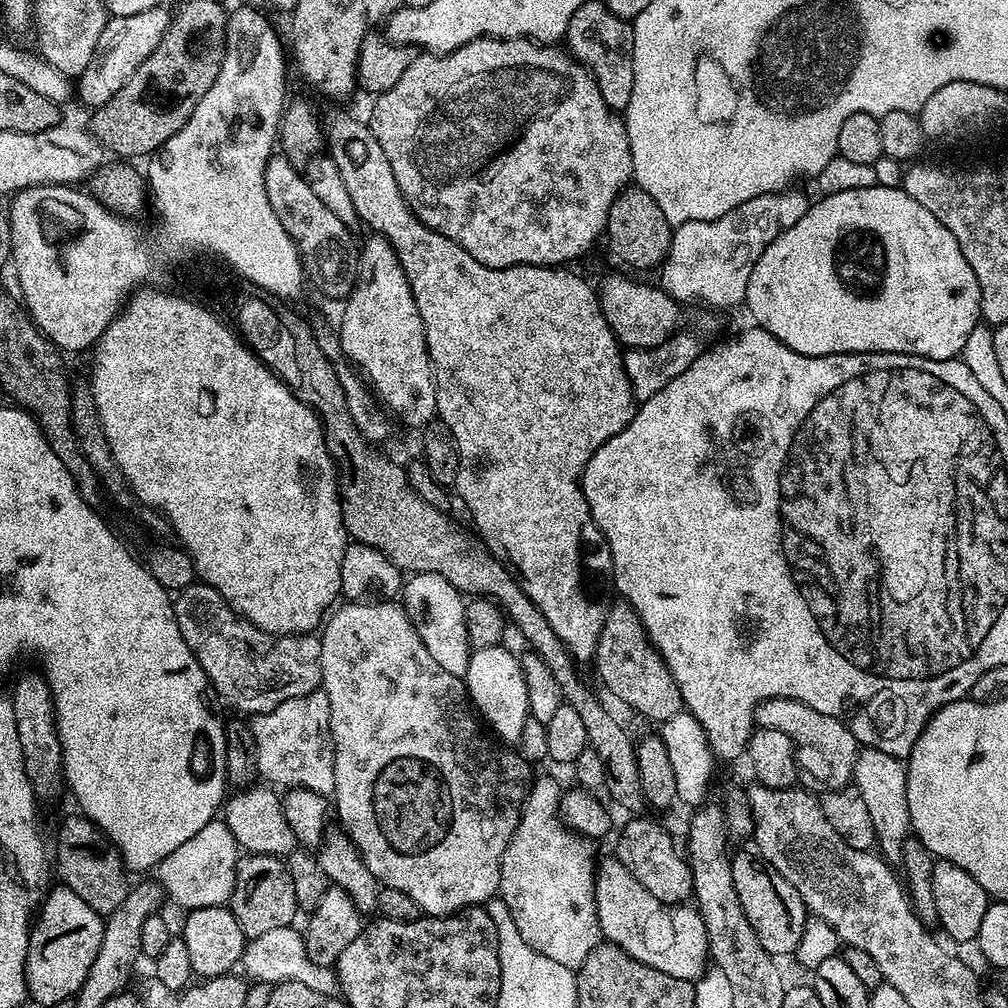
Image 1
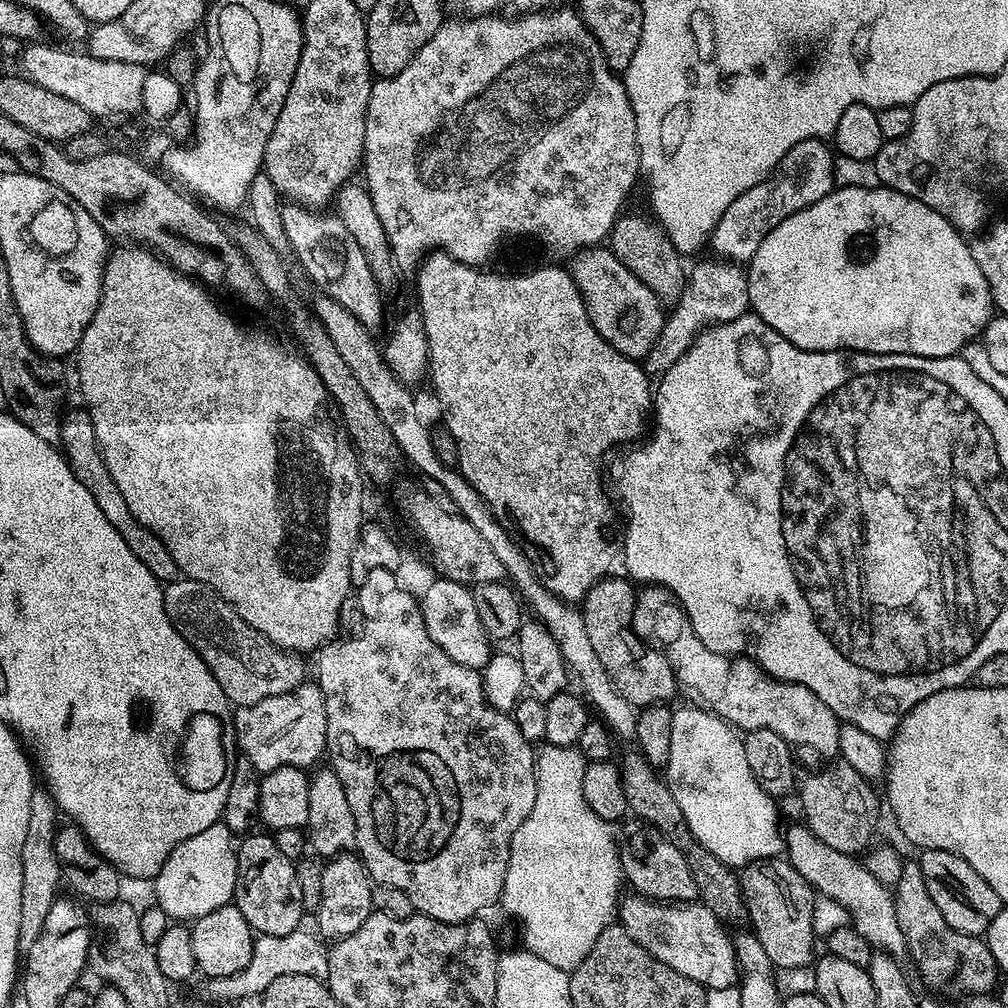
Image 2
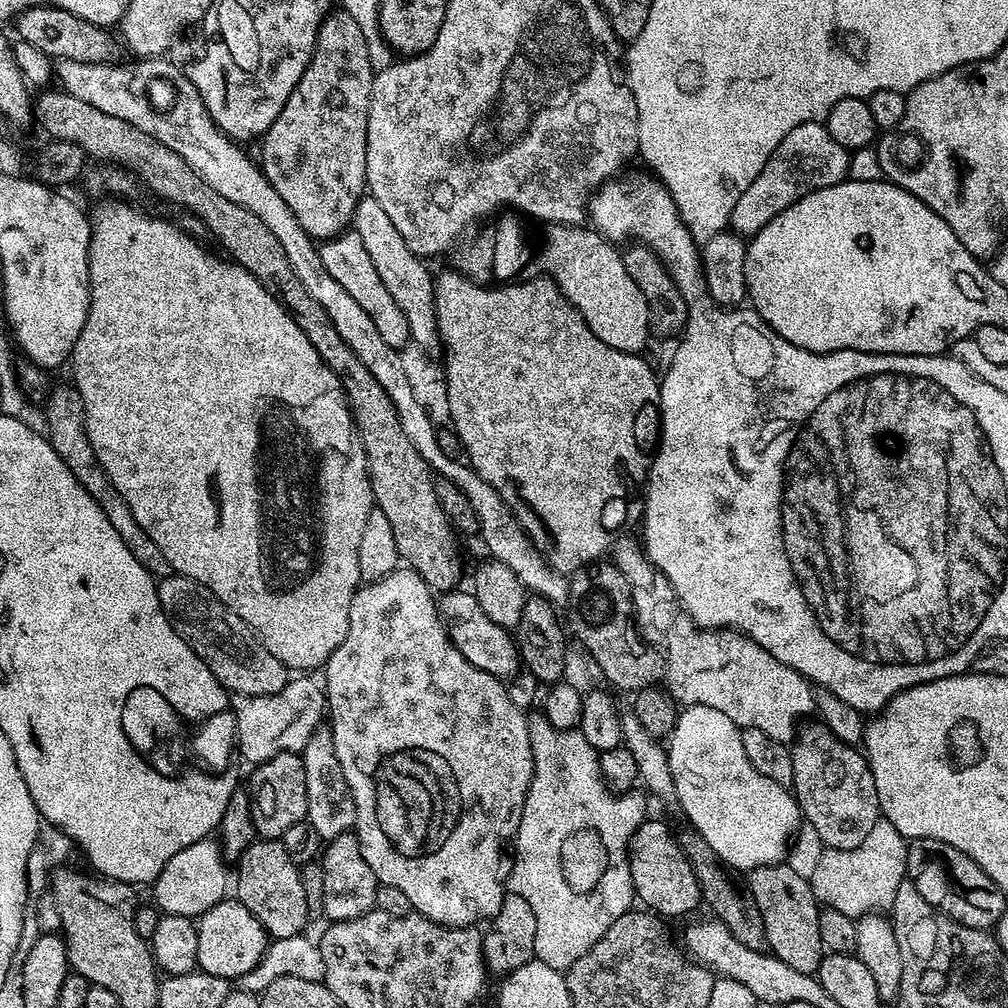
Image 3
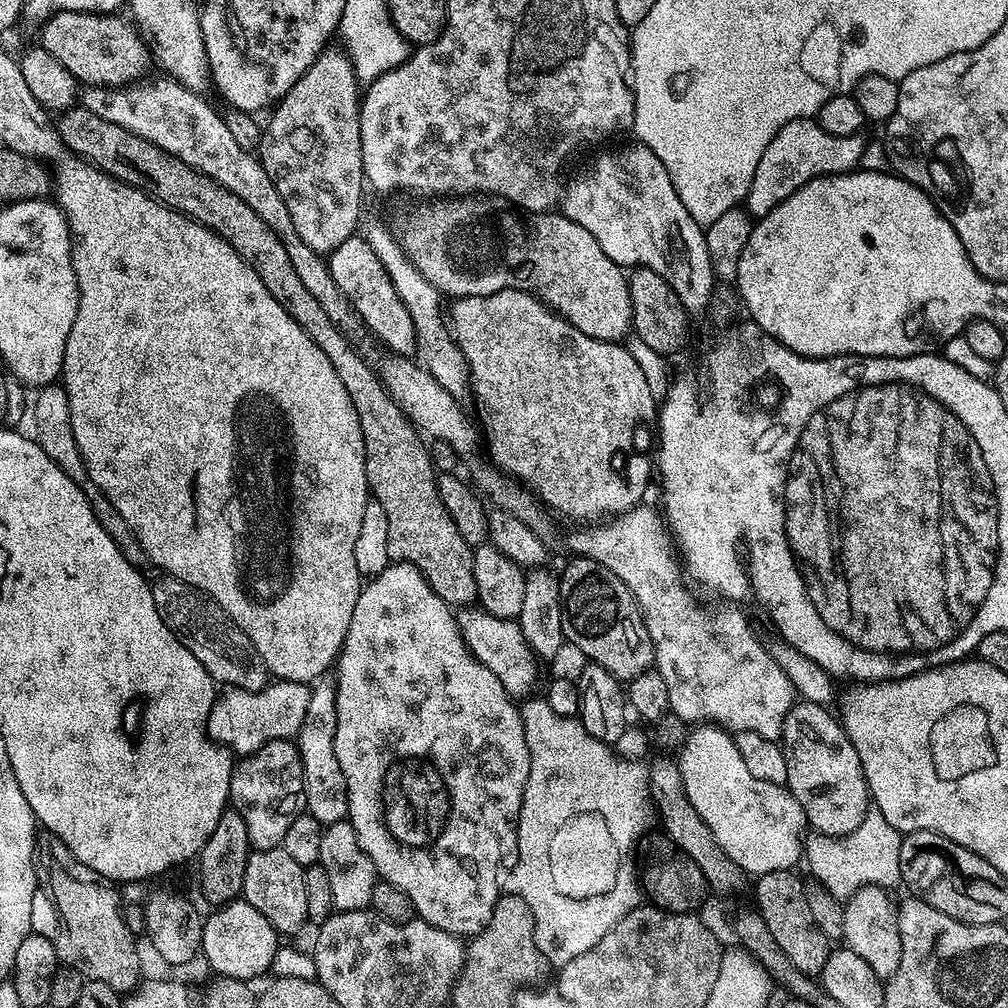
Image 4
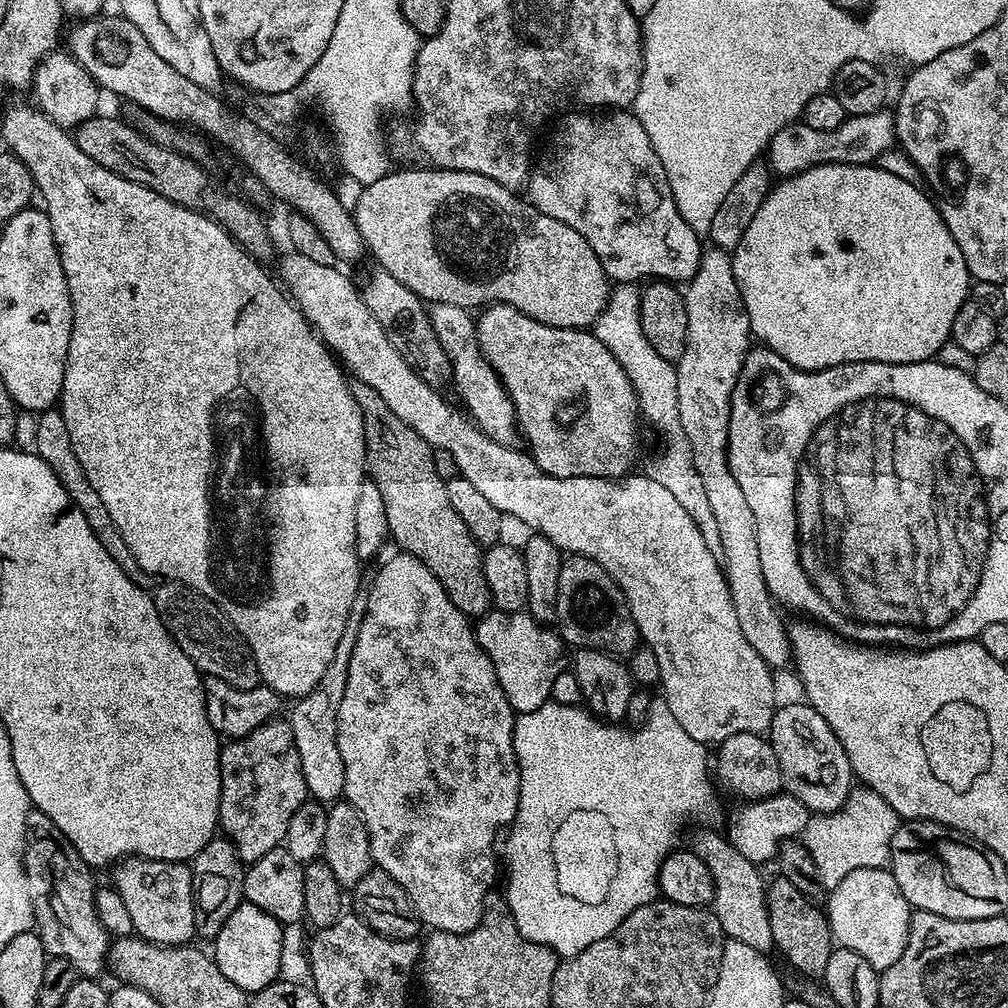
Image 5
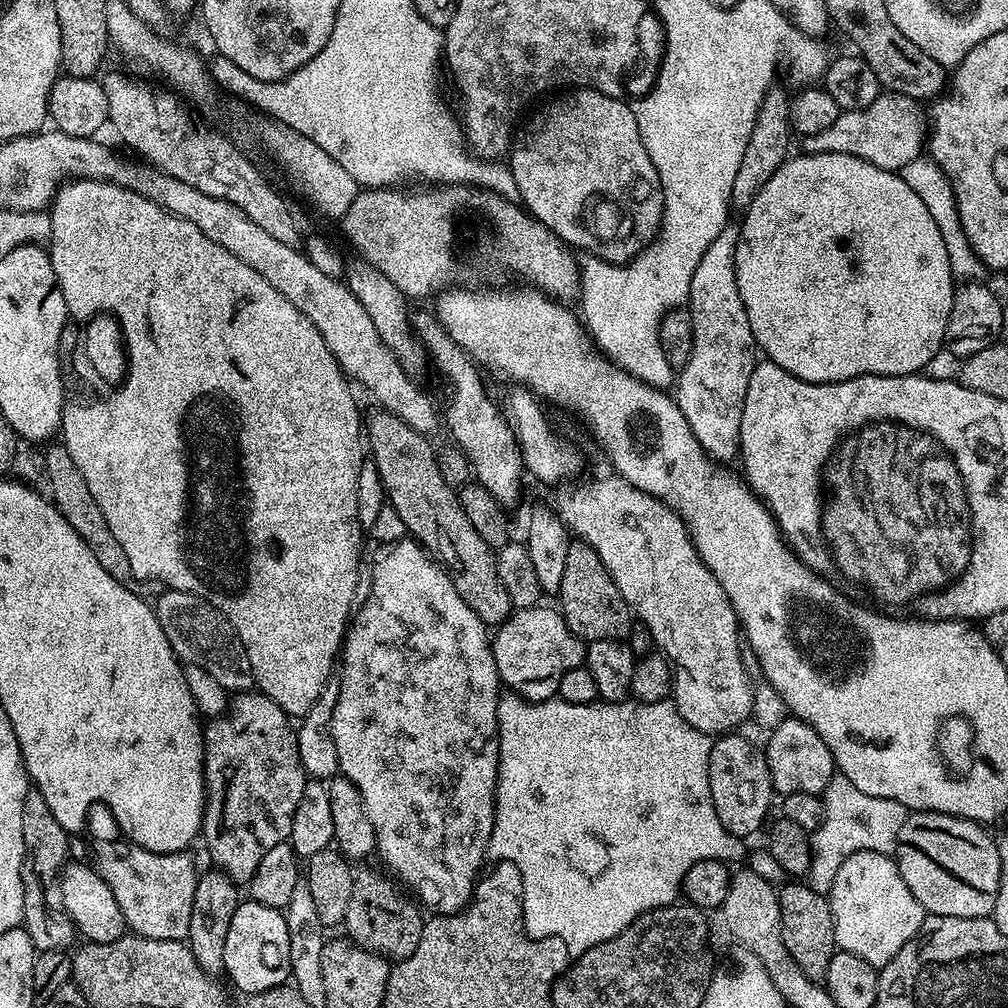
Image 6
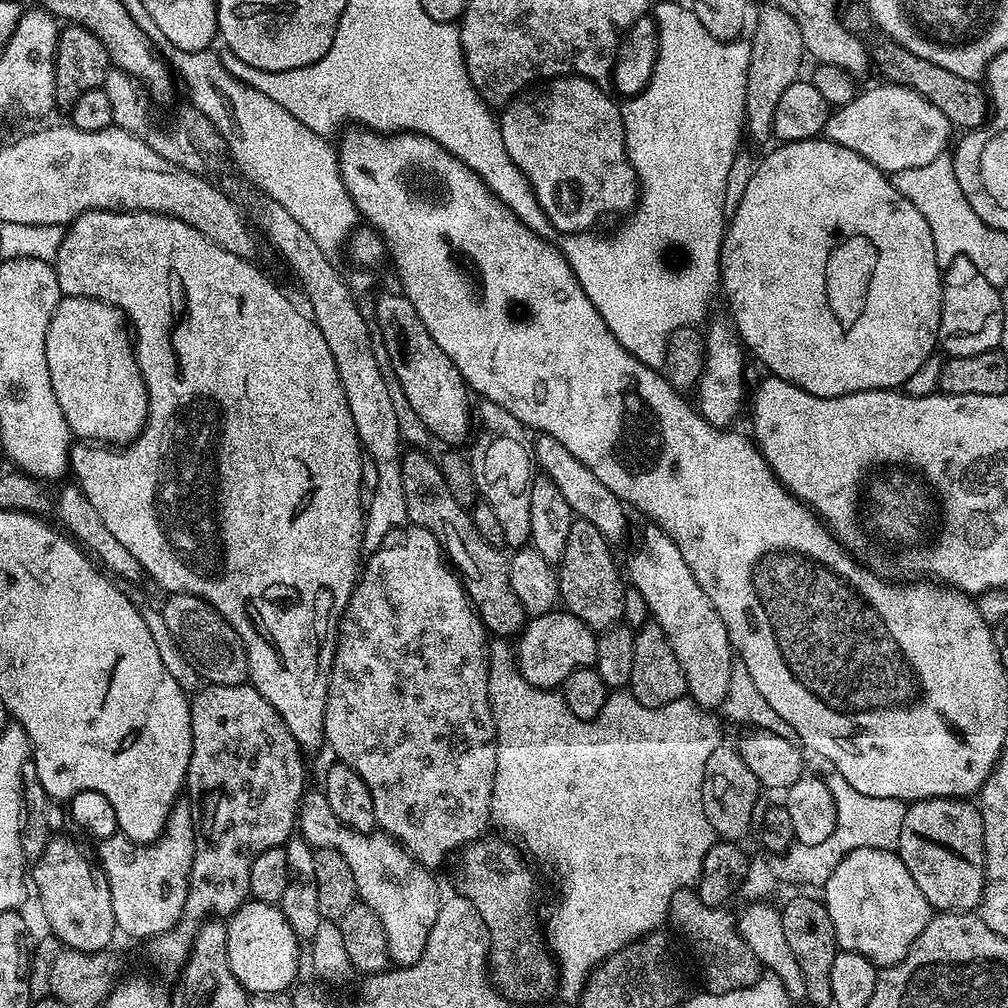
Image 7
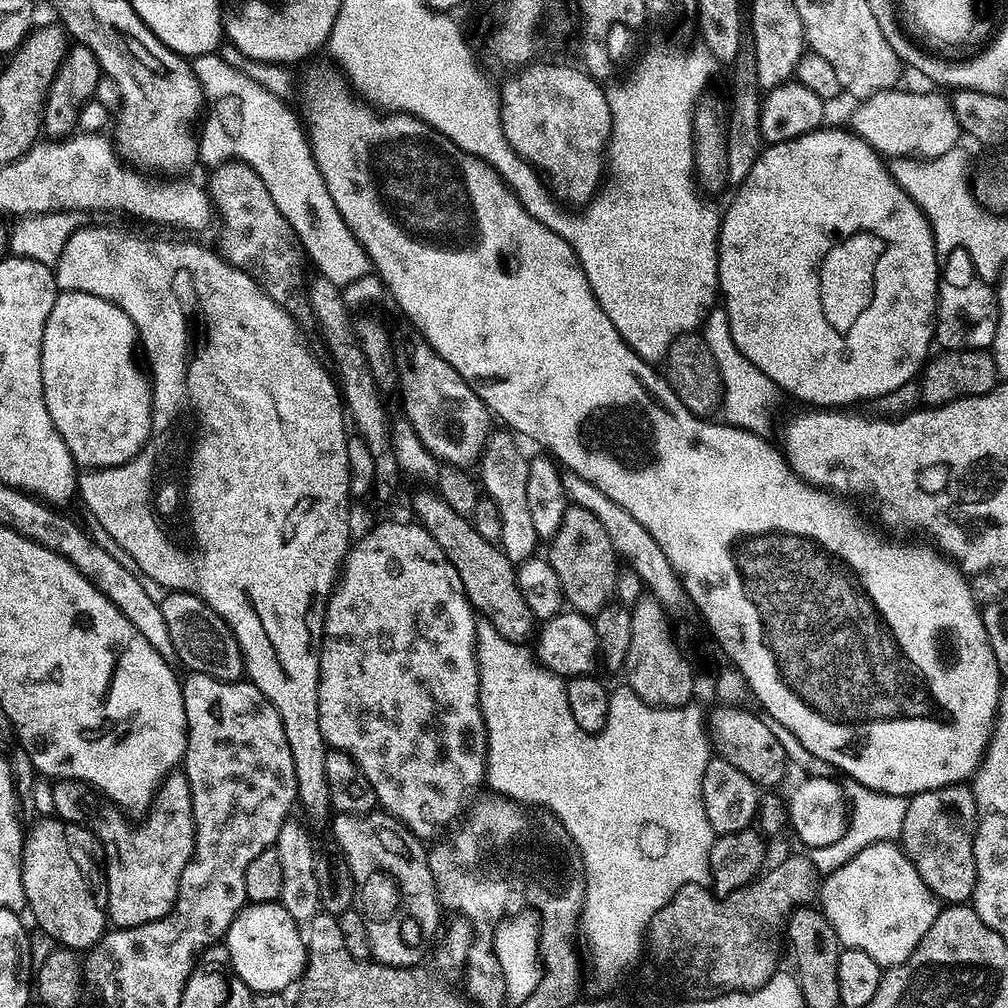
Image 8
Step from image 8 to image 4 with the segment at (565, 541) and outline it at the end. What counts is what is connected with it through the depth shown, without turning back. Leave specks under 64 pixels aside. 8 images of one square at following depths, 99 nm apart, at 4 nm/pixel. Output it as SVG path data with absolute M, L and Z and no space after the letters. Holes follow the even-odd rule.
M576 556L565 566L559 569L560 577L560 605L562 606L562 634L569 645L573 644L582 655L591 663L602 666L614 674L614 678L621 682L632 680L638 674L644 672L656 663L654 646L650 634L646 630L644 616L636 599L630 594L630 590L606 566L594 562L585 556Z

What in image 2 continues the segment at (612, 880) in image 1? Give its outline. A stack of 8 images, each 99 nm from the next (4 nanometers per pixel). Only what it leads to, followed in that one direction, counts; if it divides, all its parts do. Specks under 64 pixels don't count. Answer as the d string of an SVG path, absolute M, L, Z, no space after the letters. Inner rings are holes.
M628 894L618 905L618 920L624 929L640 946L645 948L660 962L666 962L670 970L694 978L705 990L713 988L731 988L741 975L740 965L736 963L736 946L733 939L724 930L725 925L702 902L661 902L649 900L647 896Z

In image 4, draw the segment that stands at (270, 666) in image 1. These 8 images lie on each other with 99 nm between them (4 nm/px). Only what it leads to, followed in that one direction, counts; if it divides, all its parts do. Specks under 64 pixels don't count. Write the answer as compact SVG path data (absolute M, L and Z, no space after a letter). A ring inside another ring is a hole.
M167 574L159 577L160 581L152 584L154 594L154 606L170 626L172 633L180 639L182 646L206 666L208 673L212 675L217 685L230 688L241 688L257 692L262 690L270 682L268 667L262 662L258 650L252 645L252 639L241 630L204 592L198 588L192 588L186 582Z

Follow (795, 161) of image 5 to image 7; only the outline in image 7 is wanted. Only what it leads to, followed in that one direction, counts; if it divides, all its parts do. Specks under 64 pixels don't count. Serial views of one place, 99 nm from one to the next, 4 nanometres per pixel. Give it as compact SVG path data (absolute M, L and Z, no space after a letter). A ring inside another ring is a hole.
M879 83L865 92L857 91L849 104L839 105L829 115L823 135L838 146L846 146L846 150L854 150L854 154L862 154L885 174L903 168L914 170L914 166L926 166L926 162L945 155L950 131L946 115L914 89Z

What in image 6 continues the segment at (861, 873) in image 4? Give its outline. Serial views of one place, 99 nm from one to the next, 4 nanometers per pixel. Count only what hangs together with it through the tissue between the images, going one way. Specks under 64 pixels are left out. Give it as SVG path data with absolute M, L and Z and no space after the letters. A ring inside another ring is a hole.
M839 774L830 778L822 793L824 817L815 832L811 833L812 861L808 867L806 883L818 894L828 896L832 890L832 879L838 874L838 866L855 852L883 852L892 854L896 851L898 834L902 822L906 822L909 811L902 802L890 798L874 798L874 794L865 794L858 790L850 778Z

